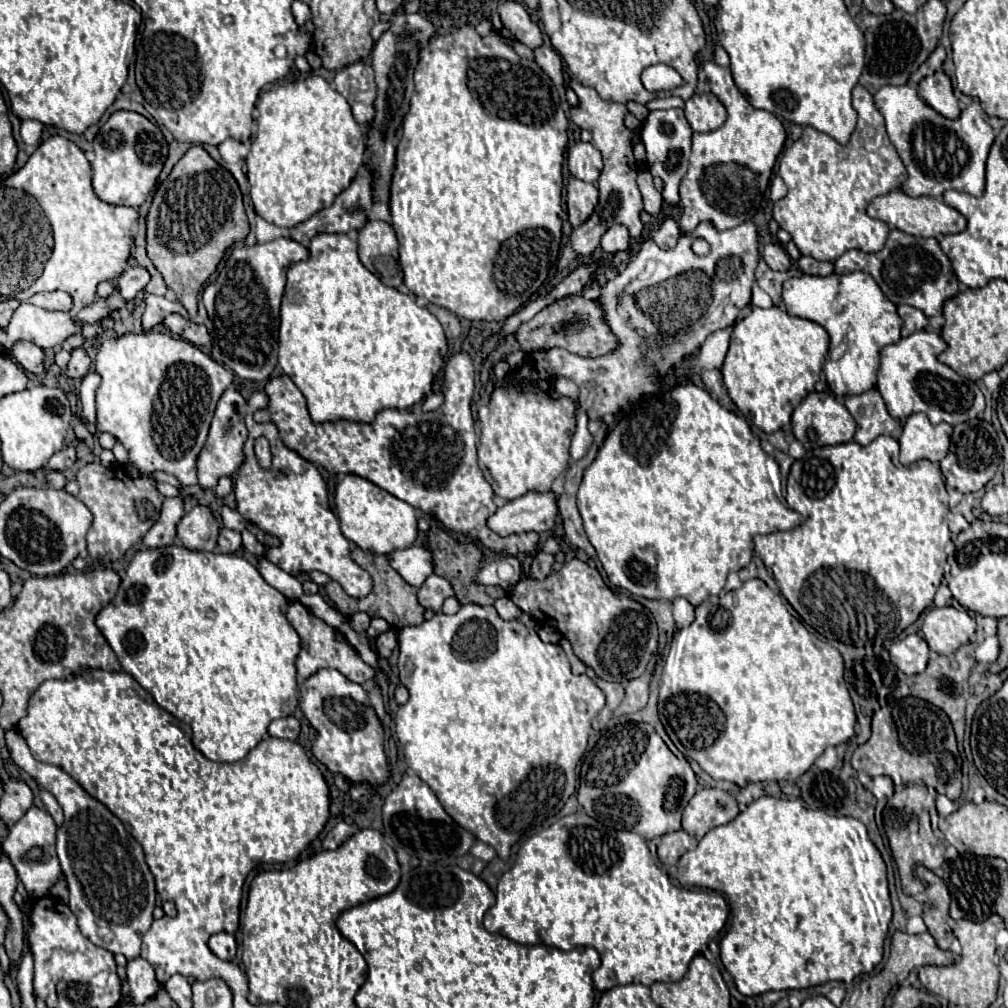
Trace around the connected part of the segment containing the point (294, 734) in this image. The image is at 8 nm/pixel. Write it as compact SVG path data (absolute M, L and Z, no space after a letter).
M286 716L286 718L278 718L272 720L268 726L268 734L274 738L284 738L284 740L296 740L300 732L300 724L294 716Z

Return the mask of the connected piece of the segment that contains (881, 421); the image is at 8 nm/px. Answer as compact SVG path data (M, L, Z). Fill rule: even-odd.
M870 388L862 394L846 396L844 406L848 408L848 412L856 420L854 442L866 446L882 434L888 434L892 438L900 438L902 424L888 414L884 400L876 388Z

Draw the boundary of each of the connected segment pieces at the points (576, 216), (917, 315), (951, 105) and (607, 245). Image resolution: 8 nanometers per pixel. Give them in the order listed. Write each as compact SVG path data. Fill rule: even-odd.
M570 178L566 186L566 206L568 206L568 222L576 228L588 220L598 204L598 188L594 184L582 182L578 178Z
M900 304L898 306L898 316L904 320L904 326L902 326L902 336L904 338L914 334L916 330L924 330L928 326L928 318L922 314L922 310L918 310L914 306Z
M944 72L926 76L918 84L918 94L926 100L926 104L930 104L942 116L952 118L952 120L960 116L960 106L956 110L956 96L952 92L952 82Z
M610 226L606 230L606 234L602 236L602 250L606 254L626 250L628 246L630 246L630 236L628 236L628 230L624 226Z

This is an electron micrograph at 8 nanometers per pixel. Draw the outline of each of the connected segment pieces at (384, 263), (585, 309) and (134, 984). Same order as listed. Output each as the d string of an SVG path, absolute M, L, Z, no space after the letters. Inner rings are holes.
M370 220L358 236L360 262L386 286L400 286L402 270L398 266L398 240L388 222Z
M580 294L566 296L566 298L546 306L532 320L524 322L518 328L516 340L522 346L522 350L528 354L558 346L558 348L564 348L582 358L600 358L600 356L606 356L608 352L614 352L620 346L620 340L616 338L616 334L610 330L610 326L606 322L606 312L602 308L602 302L598 298L588 300Z
M144 958L128 960L128 984L130 984L130 1002L132 1004L144 1004L146 1000L154 998L160 990L160 982L156 980L154 968Z

